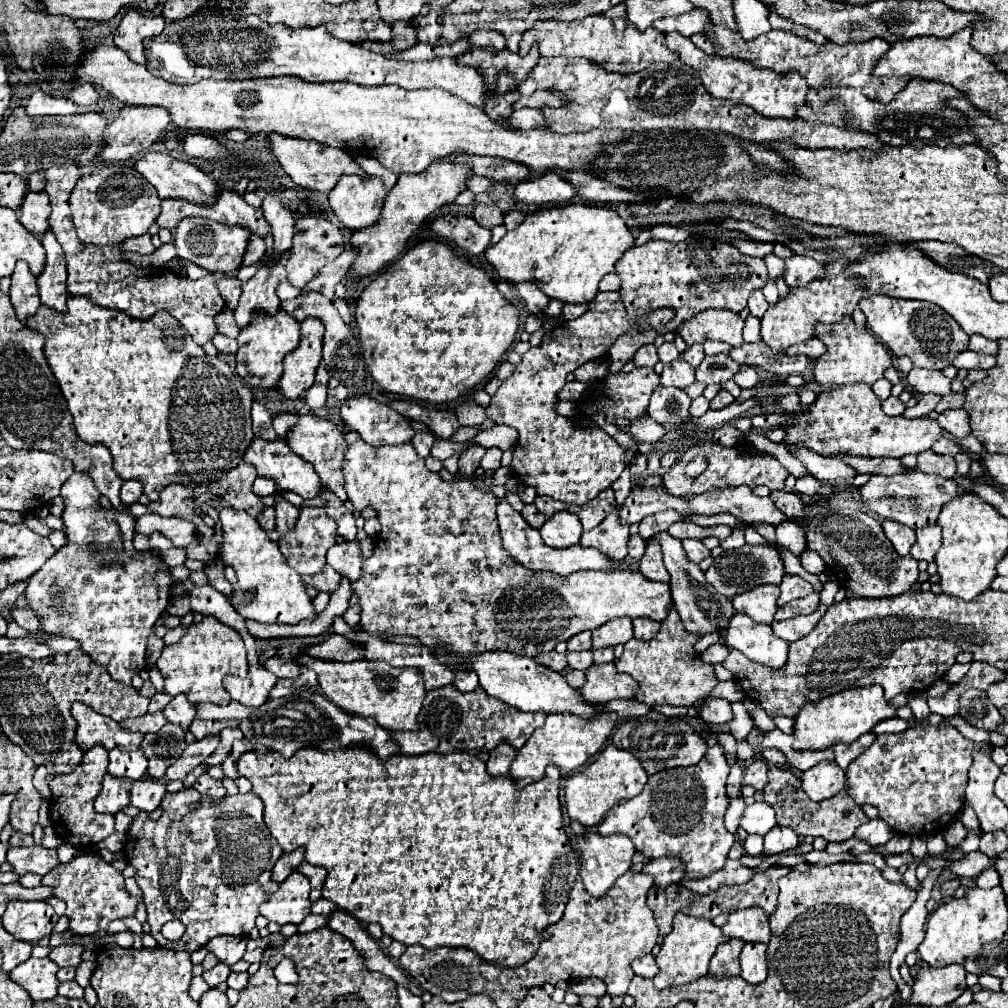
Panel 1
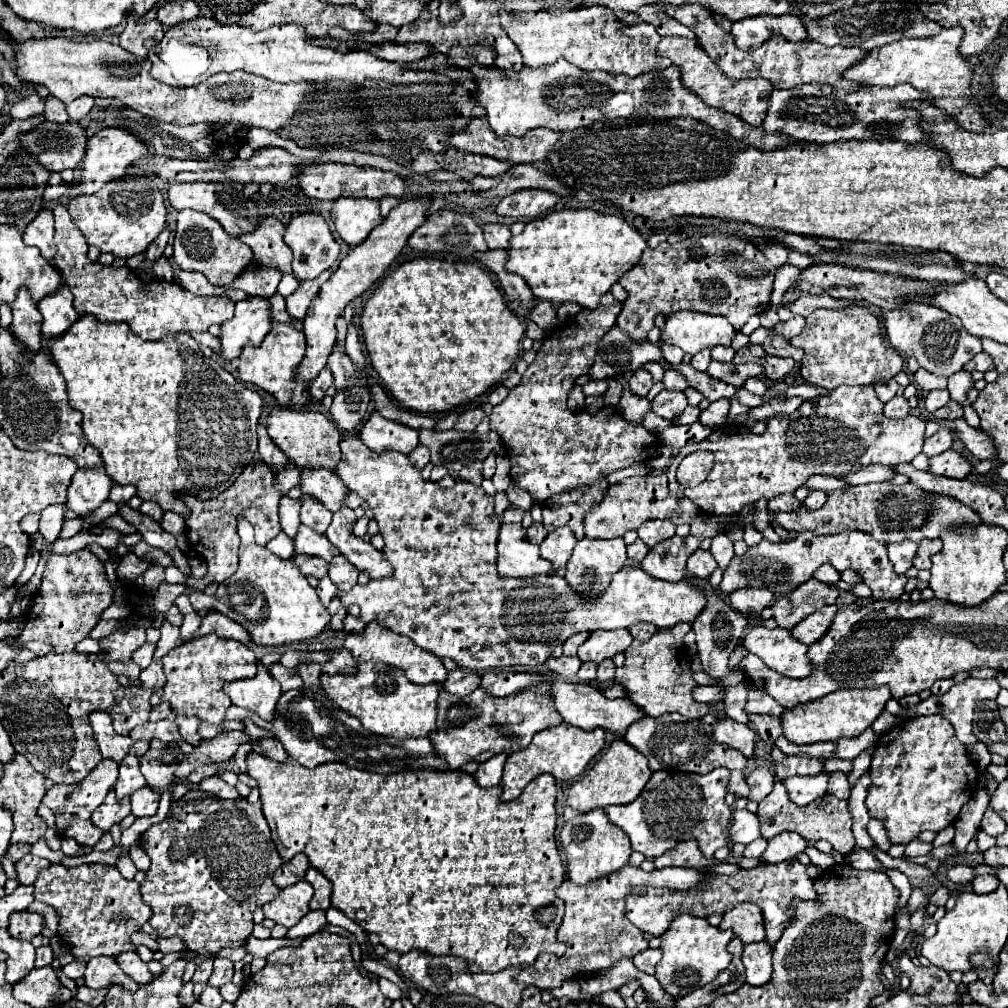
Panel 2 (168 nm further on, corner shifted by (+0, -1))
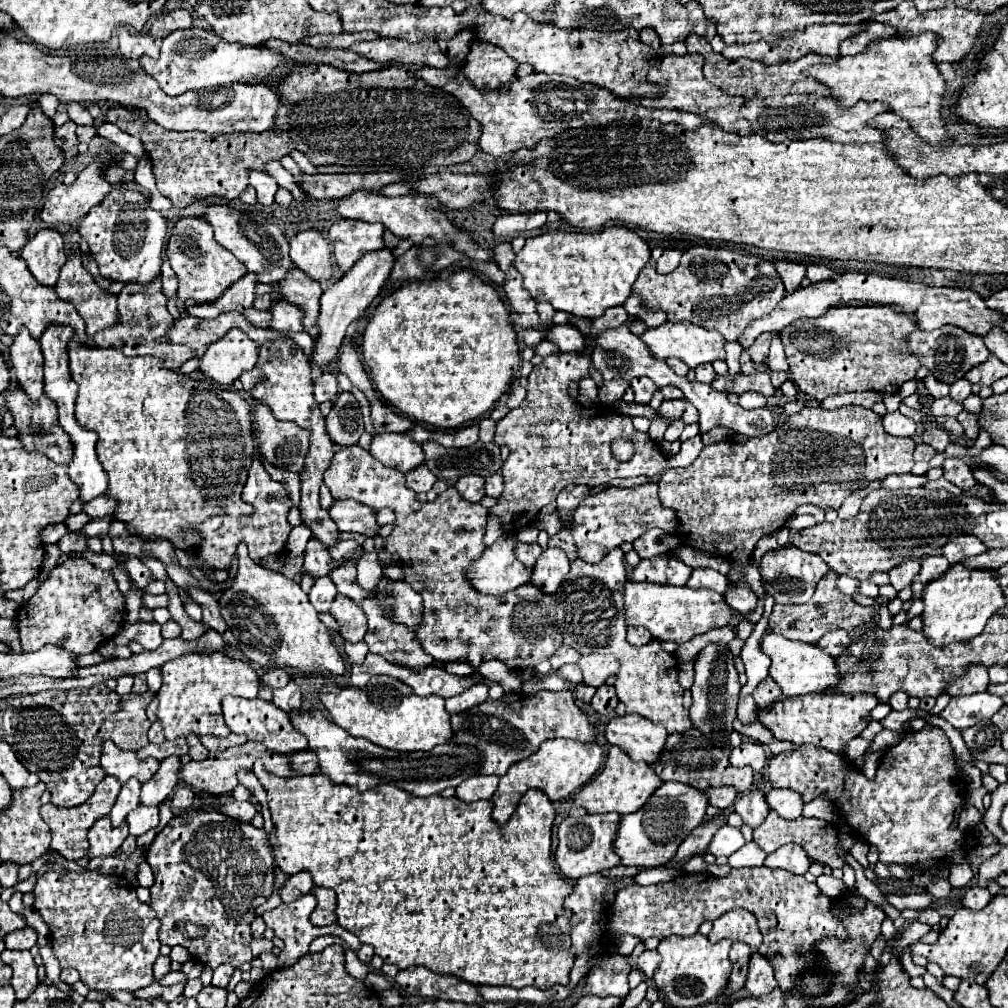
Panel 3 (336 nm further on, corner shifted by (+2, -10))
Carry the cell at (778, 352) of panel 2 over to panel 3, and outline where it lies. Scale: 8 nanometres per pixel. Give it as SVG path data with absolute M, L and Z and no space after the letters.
M760 334L756 338L756 342L746 350L750 354L750 360L760 364L764 362L764 358L768 356L768 348L770 348L770 340L772 340L772 334Z

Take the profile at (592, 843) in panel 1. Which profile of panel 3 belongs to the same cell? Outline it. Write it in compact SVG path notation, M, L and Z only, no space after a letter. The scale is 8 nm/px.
M586 814L582 818L566 818L558 826L558 850L556 850L556 862L562 870L562 874L568 880L578 880L586 874L602 872L606 868L618 866L620 858L614 854L614 838L620 822L620 814Z

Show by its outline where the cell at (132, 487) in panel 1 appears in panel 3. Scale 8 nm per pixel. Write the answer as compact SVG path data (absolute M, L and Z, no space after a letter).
M100 496L100 498L94 498L92 502L86 502L84 504L84 512L90 516L90 518L104 518L104 516L112 516L114 514L114 502L106 496Z

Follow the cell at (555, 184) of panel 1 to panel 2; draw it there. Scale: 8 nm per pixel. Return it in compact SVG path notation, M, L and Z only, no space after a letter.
M520 189L512 195L506 195L496 207L498 215L510 217L540 217L558 203L558 195L544 189Z

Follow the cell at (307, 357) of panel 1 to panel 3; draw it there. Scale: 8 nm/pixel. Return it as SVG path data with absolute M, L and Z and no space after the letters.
M376 250L374 254L366 254L366 258L362 258L362 262L356 262L350 268L350 274L344 274L336 284L332 284L320 298L320 320L318 320L318 328L320 328L320 336L316 340L316 350L312 356L312 364L316 366L326 366L328 362L332 362L334 358L338 358L338 350L340 344L346 336L346 328L364 314L364 310L370 306L370 302L378 296L382 284L388 280L390 270L394 266L394 256L392 250Z

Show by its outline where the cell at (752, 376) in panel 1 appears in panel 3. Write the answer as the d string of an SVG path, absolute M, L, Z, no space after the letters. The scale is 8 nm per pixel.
M746 392L746 394L740 396L738 404L740 404L742 408L760 408L760 406L766 404L766 398L762 398L762 396L758 396L758 394L750 394L750 392Z

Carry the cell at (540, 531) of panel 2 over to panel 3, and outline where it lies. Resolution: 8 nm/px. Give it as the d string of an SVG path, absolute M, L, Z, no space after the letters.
M516 542L516 548L514 548L514 554L516 558L526 566L526 568L534 568L536 566L536 560L540 556L540 546L538 544L522 544L522 542Z

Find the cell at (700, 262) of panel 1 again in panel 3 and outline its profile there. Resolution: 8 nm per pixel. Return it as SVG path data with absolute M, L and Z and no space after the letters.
M692 246L690 250L684 252L680 266L662 276L656 272L654 260L650 260L644 268L642 274L638 276L638 282L634 284L634 294L644 300L648 308L660 308L666 312L670 322L682 322L688 320L696 326L702 326L706 330L718 330L726 340L736 340L738 334L756 318L766 316L770 310L778 306L778 302L786 296L786 290L782 286L780 274L776 272L772 262L766 262L758 256L752 254L740 254L732 252L726 248L706 248L706 246Z

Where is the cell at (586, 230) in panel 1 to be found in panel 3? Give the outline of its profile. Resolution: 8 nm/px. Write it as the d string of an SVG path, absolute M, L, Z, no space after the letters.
M610 226L600 232L580 234L580 232L548 232L536 238L528 238L522 252L516 254L514 268L522 274L526 290L538 302L550 302L556 310L564 310L580 318L598 318L608 308L622 306L632 294L632 284L636 282L640 270L650 260L648 244L626 226Z

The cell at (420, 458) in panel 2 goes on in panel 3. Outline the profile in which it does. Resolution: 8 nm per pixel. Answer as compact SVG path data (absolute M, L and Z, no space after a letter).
M422 464L416 470L406 472L406 486L414 492L428 492L438 478Z

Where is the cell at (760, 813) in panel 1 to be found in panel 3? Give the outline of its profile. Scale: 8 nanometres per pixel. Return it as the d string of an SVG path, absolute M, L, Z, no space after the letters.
M722 826L714 834L714 838L712 838L710 846L708 846L708 852L714 854L714 856L730 856L738 848L742 848L744 844L746 844L746 840L744 840L740 830L732 828L732 826Z

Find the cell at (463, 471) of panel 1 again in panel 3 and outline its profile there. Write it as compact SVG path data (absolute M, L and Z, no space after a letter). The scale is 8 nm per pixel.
M462 476L456 482L456 490L458 494L468 500L468 502L480 502L484 492L484 478L482 476Z

